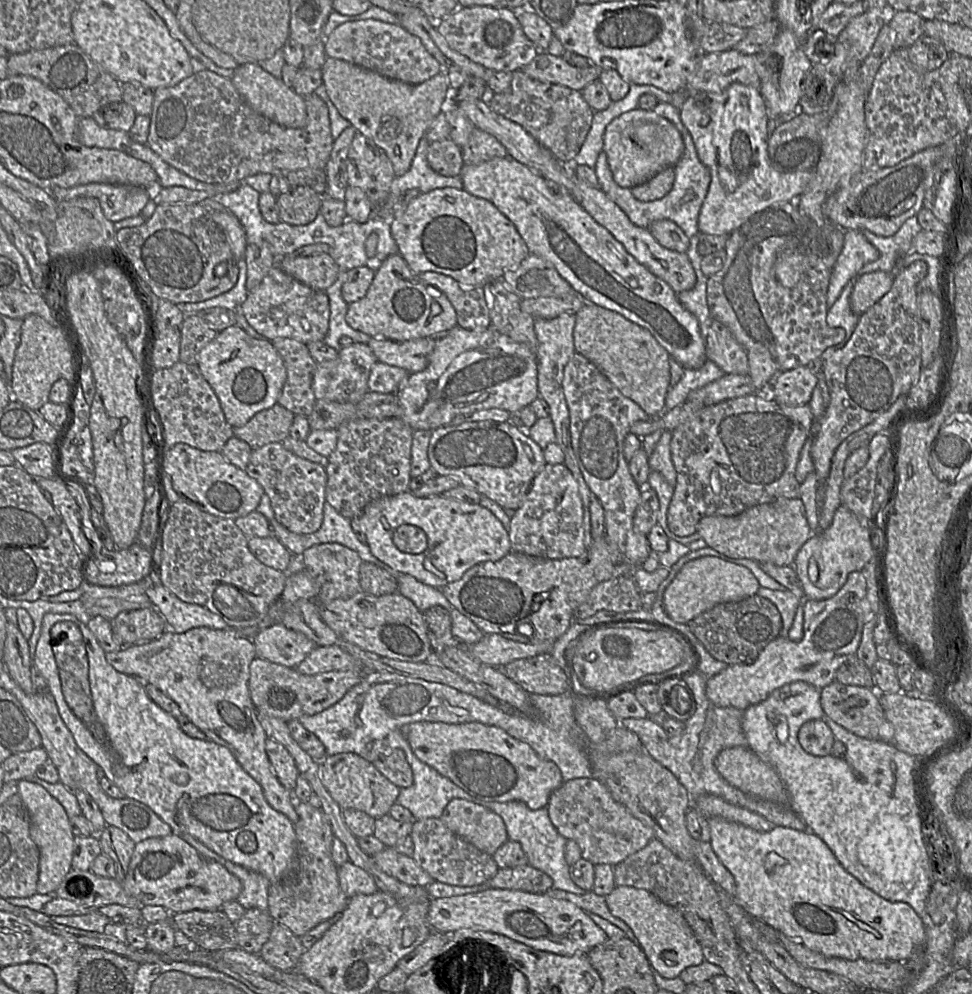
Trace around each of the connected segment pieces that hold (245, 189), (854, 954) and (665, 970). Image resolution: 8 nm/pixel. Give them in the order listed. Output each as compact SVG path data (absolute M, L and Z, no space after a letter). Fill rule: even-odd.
M241 183L234 191L210 198L216 198L238 218L245 230L247 244L266 246L277 259L291 254L289 235L283 235L279 230L303 225L280 222L273 228L273 223L267 222L261 215L259 196L258 191Z
M722 817L708 818L713 850L735 878L736 891L734 901L743 907L753 918L759 918L793 940L800 941L807 948L827 957L839 957L848 960L865 959L868 961L908 961L926 943L925 926L915 910L905 902L891 902L865 887L858 879L848 873L834 856L827 844L816 834L807 830L799 831L787 827L775 826L771 831L758 832L742 824L728 821Z
M616 886L605 899L611 914L631 928L650 965L664 978L675 978L686 967L704 961L701 945L682 913L653 893L632 886Z

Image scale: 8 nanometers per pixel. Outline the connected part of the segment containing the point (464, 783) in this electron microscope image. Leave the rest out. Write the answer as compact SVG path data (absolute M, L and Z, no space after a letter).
M418 721L404 725L401 732L420 761L485 801L518 801L538 810L547 806L552 792L564 782L554 762L540 758L528 744L496 726Z

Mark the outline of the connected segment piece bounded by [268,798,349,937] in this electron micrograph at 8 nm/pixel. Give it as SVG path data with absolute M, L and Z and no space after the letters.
M295 800L295 810L299 820L294 824L297 838L297 854L291 871L279 882L271 883L268 889L268 912L275 922L289 928L298 937L306 934L318 924L343 912L349 898L341 889L338 879L338 866L332 859L333 831L331 825L321 808L311 806L307 801Z

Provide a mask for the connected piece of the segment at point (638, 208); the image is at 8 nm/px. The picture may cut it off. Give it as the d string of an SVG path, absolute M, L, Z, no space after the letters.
M687 87L674 92L671 95L671 103L659 101L659 103L654 107L653 111L657 115L666 118L675 125L682 136L685 148L681 158L673 167L673 186L664 197L649 202L642 202L636 199L633 196L630 188L621 187L614 181L612 172L607 162L606 153L603 151L597 158L594 171L598 179L599 188L621 208L621 210L628 216L630 221L636 226L649 228L654 221L668 219L675 222L684 231L688 238L694 236L698 237L700 234L698 229L698 217L703 201L707 195L711 181L711 175L709 169L699 160L692 137L683 125L680 118L679 109L690 95Z

